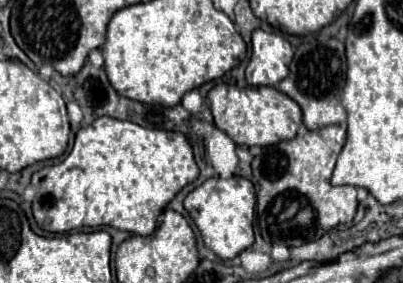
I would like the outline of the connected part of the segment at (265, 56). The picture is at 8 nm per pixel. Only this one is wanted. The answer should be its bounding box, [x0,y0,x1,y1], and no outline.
[247,29,293,85]

